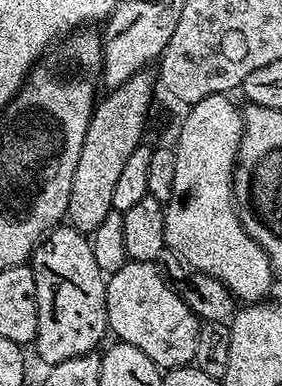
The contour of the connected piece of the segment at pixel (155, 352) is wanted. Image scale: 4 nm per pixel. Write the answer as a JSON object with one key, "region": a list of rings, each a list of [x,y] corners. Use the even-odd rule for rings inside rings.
{"region":[[[127,262],[115,275],[106,280],[106,321],[115,340],[136,345],[144,357],[148,357],[159,369],[188,367],[194,362],[196,337],[200,321],[184,305],[184,301],[175,293],[165,275],[154,263]]]}

